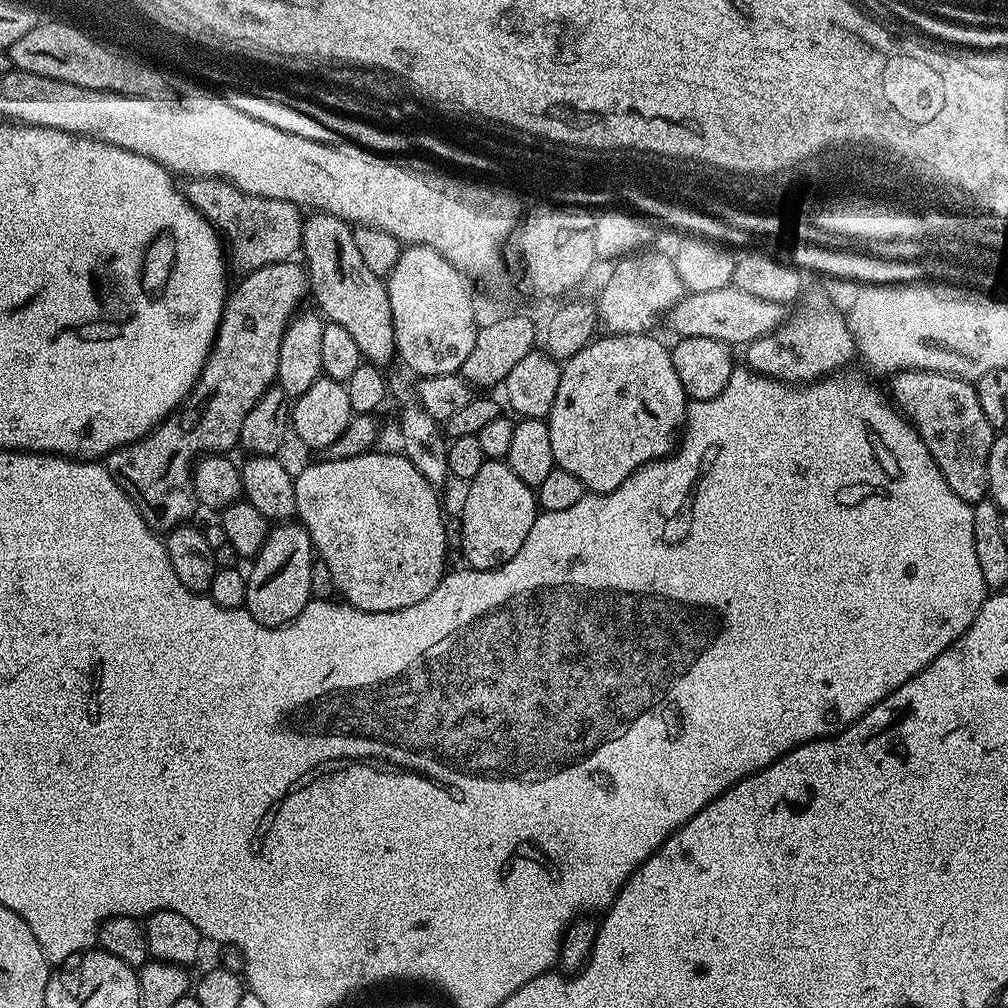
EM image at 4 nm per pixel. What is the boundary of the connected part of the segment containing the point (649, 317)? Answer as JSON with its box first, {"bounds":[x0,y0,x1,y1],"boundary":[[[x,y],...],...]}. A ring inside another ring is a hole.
{"bounds":[595,251,686,336],"boundary":[[[641,251],[639,254],[628,255],[623,259],[617,259],[611,265],[612,273],[600,292],[600,300],[595,301],[596,314],[599,323],[605,333],[614,336],[626,334],[648,334],[653,331],[656,323],[661,323],[662,317],[686,295],[682,279],[675,270],[675,262],[671,255],[663,256],[660,252]]]}

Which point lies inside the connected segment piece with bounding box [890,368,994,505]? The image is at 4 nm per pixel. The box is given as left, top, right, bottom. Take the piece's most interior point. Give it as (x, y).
(944, 409)

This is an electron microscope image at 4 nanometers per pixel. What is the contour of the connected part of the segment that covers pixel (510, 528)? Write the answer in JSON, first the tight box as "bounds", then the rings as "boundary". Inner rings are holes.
{"bounds":[458,459,538,570],"boundary":[[[485,459],[482,470],[468,481],[469,494],[465,509],[458,517],[460,523],[460,548],[468,559],[467,567],[472,570],[499,568],[526,542],[530,526],[534,526],[538,515],[535,491],[528,487],[504,460]]]}

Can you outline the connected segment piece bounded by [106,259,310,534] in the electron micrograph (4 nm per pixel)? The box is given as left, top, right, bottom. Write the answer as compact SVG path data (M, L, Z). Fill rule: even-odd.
M295 259L274 262L270 266L262 266L258 270L241 275L240 285L233 287L228 293L224 313L216 331L216 340L208 360L204 364L198 382L192 387L192 392L183 404L171 412L156 429L135 440L133 444L122 446L109 452L106 457L106 467L110 478L118 482L120 489L128 495L130 502L142 514L149 528L157 534L166 534L180 524L187 524L198 512L192 469L197 460L209 454L228 454L240 443L242 421L246 414L254 410L254 402L266 394L268 388L276 384L278 370L278 350L282 346L282 338L288 329L288 323L296 315L300 304L309 295L310 285L308 273L303 263Z

